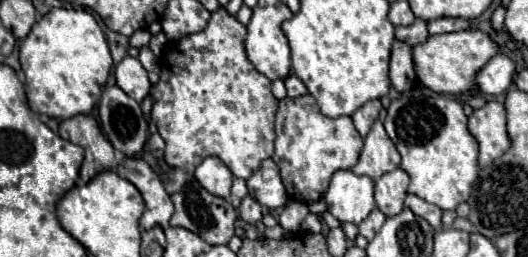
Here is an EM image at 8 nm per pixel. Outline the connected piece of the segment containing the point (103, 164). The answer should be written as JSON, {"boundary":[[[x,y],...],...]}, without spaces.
{"boundary":[[[72,116],[60,122],[58,134],[78,146],[84,148],[84,164],[82,174],[84,178],[92,178],[102,170],[116,170],[116,154],[110,146],[106,134],[102,134],[100,124],[92,116]]]}

